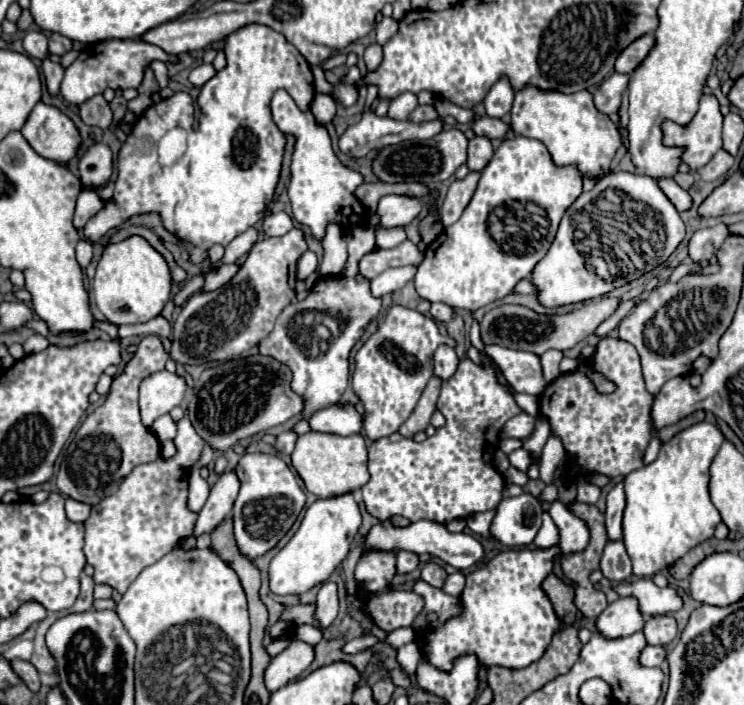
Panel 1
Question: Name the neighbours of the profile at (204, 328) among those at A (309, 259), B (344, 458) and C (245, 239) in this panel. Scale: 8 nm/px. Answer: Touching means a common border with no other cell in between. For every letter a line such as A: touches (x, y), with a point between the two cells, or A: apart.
A: touches (297, 263)
B: apart
C: touches (250, 248)

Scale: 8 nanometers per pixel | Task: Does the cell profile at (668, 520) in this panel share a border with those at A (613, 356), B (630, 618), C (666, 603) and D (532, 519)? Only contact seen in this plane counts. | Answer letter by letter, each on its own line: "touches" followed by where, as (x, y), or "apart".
A: touches (634, 470)
B: apart
C: touches (642, 577)
D: apart

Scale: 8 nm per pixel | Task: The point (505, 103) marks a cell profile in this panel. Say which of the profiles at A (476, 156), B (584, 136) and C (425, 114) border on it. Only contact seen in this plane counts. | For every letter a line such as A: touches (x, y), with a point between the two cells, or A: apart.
A: apart
B: touches (512, 102)
C: apart

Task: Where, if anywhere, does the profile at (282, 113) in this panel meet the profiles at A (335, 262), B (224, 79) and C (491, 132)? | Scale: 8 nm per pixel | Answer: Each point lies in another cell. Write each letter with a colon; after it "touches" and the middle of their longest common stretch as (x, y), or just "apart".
A: touches (327, 227)
B: touches (294, 102)
C: apart

